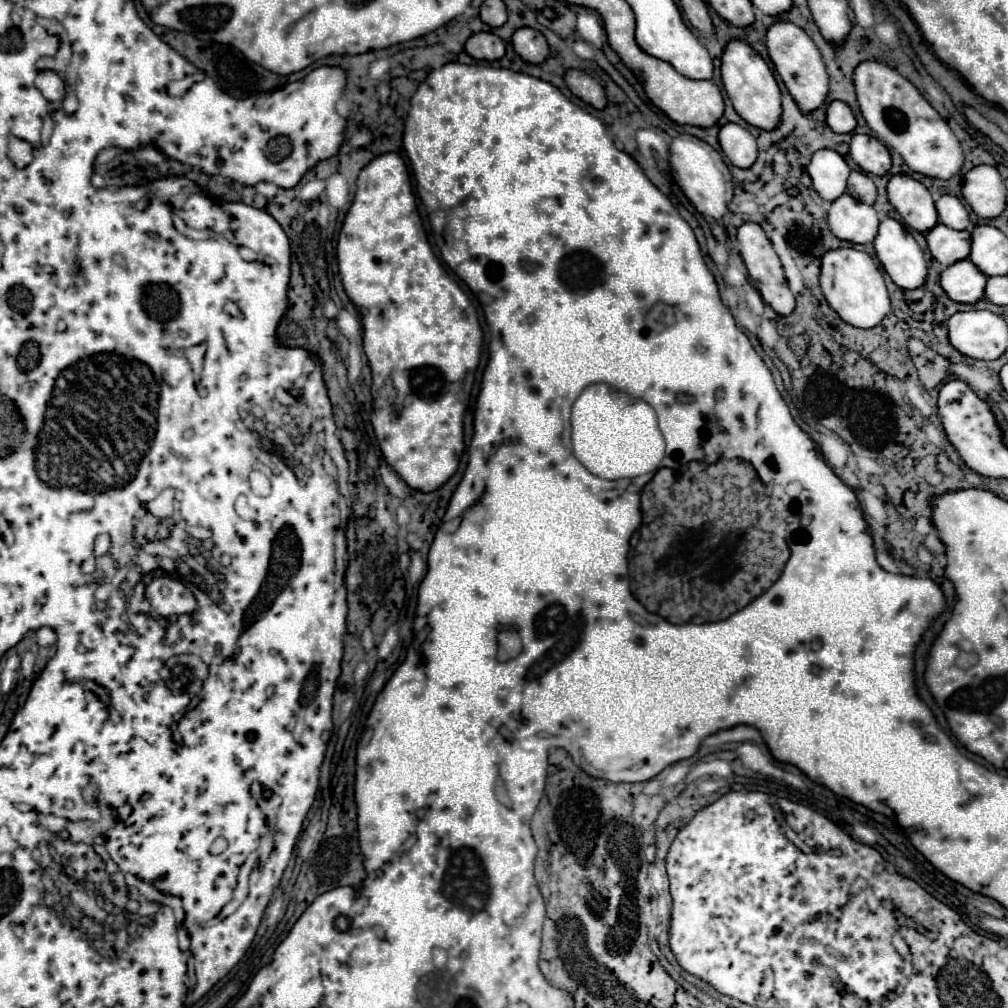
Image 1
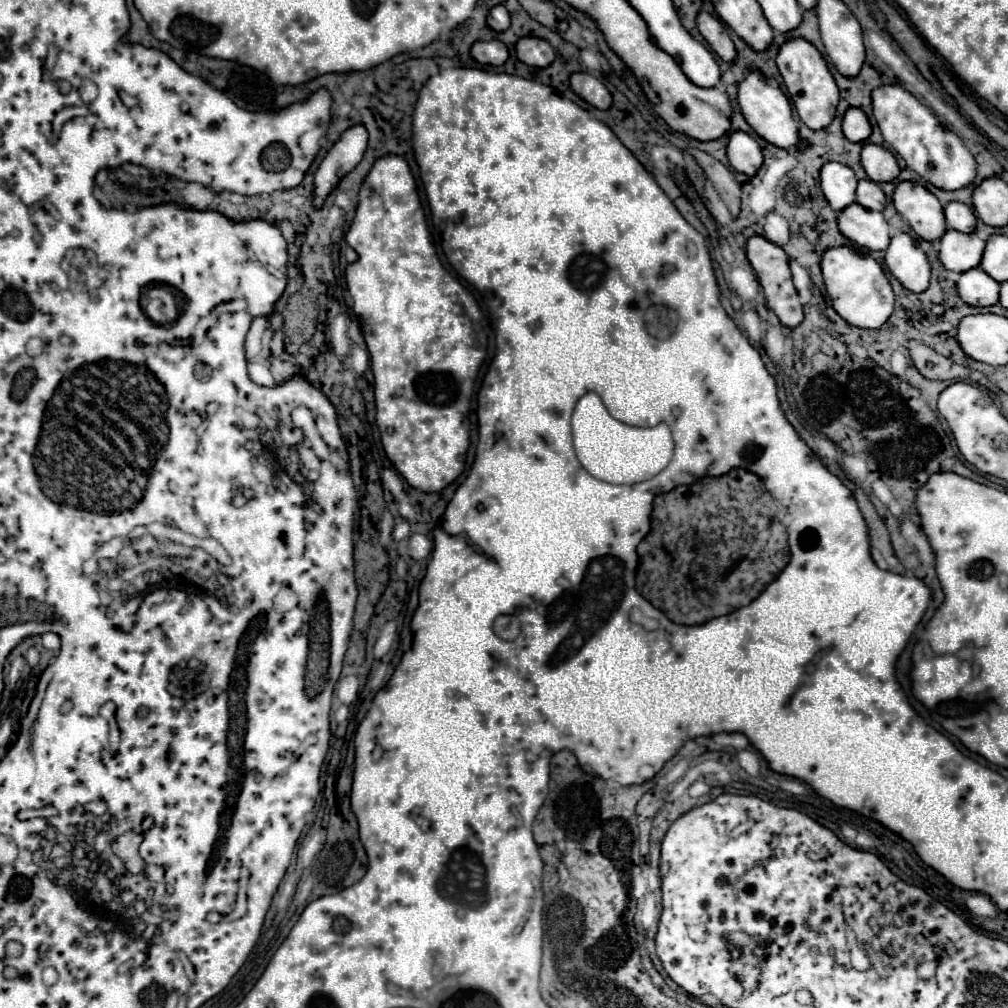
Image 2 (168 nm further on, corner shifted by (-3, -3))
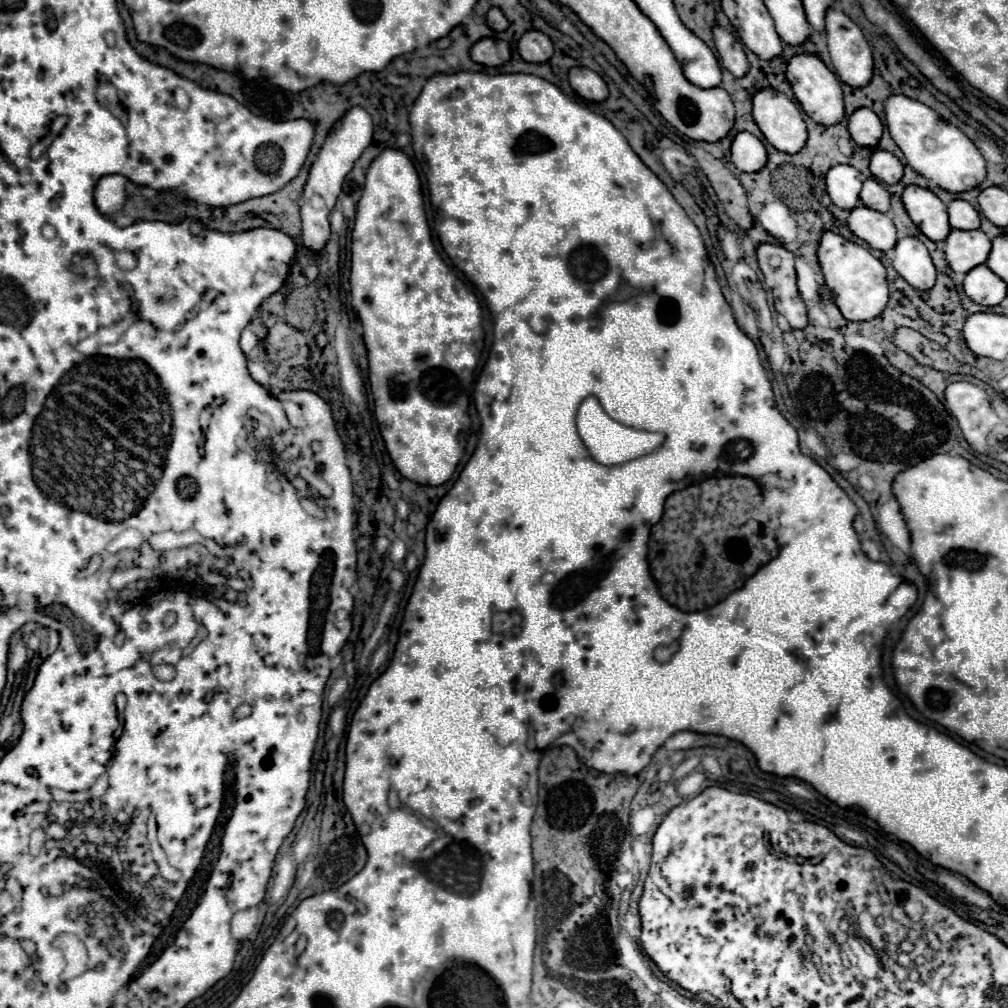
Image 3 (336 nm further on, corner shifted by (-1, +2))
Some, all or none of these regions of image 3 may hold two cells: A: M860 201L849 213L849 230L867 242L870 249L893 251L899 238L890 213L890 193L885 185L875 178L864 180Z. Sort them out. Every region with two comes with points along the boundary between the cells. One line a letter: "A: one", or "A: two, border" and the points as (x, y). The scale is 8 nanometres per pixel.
A: two, border (860, 203), (871, 209), (889, 212)

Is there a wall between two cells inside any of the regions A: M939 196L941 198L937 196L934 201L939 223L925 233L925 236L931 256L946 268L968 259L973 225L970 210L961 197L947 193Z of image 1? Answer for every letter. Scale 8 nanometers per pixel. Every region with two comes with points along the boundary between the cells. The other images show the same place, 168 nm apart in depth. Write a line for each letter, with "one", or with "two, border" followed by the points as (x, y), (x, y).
A: two, border (939, 223), (942, 222), (953, 229), (970, 230)

